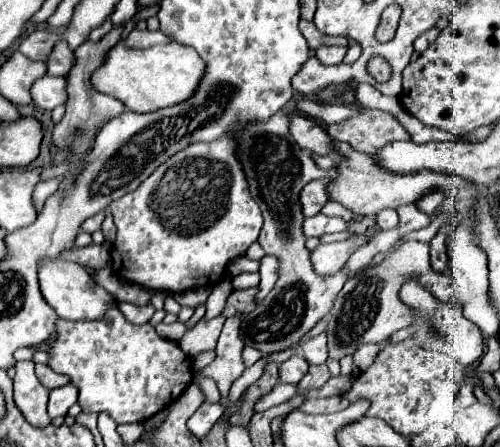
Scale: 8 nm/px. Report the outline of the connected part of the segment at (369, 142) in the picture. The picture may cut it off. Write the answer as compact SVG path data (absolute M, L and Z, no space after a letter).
M360 110L356 118L330 124L328 134L366 154L374 154L380 146L392 140L410 140L408 130L390 112L382 110Z

